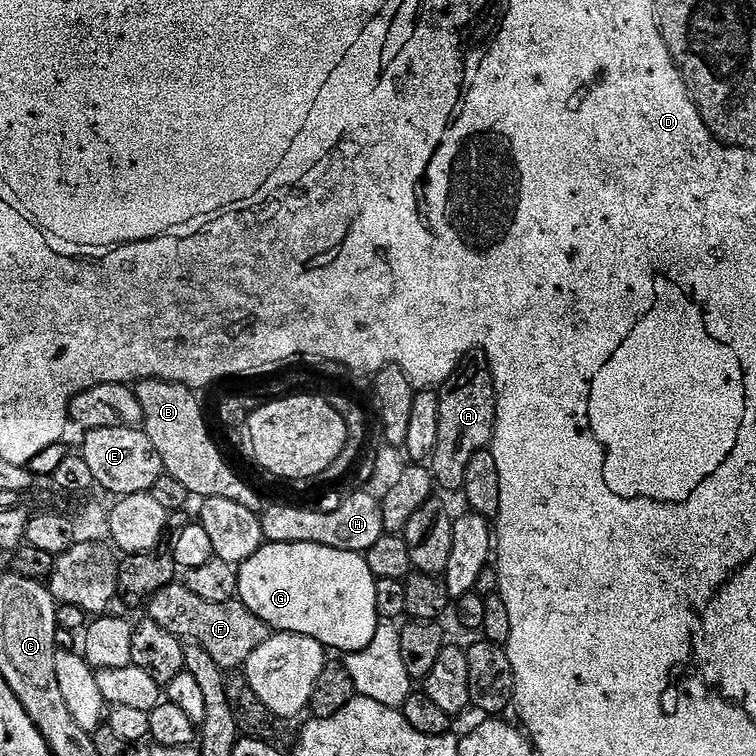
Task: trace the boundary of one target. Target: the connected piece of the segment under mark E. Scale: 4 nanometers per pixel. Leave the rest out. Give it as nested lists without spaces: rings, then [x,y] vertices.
[[[106,427],[87,431],[80,454],[86,458],[93,471],[97,487],[104,488],[115,497],[151,491],[156,478],[163,475],[160,453],[142,428]]]

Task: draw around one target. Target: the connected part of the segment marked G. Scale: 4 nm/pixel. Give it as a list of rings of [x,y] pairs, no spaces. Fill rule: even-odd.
[[[265,543],[249,560],[239,565],[238,573],[239,600],[276,632],[302,634],[306,638],[314,638],[325,649],[332,651],[333,648],[347,654],[370,646],[370,638],[374,638],[376,627],[382,623],[374,602],[377,578],[371,572],[367,559],[359,552],[343,552],[317,544]]]

